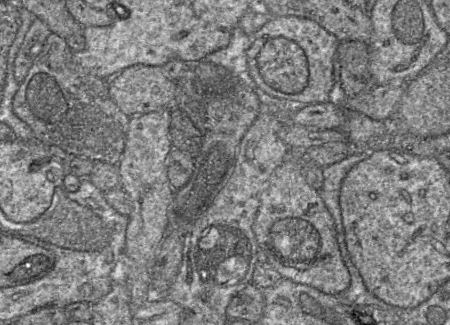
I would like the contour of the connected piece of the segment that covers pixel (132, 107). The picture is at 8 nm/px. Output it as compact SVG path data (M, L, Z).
M133 65L117 73L107 81L111 99L128 117L174 107L177 83L167 78L162 66Z

